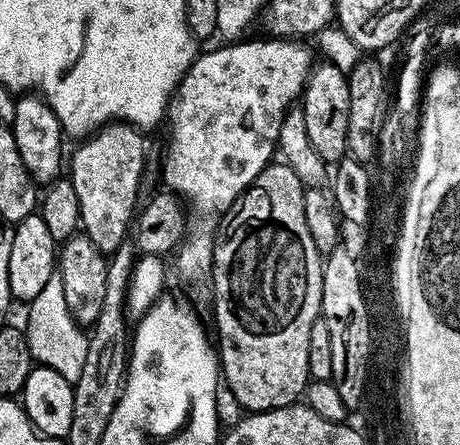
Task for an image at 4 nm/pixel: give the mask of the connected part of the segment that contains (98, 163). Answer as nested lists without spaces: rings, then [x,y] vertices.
[[[111,122],[90,133],[79,143],[82,145],[68,156],[68,178],[76,188],[76,199],[80,202],[81,231],[104,254],[114,254],[110,252],[116,251],[125,240],[127,243],[136,220],[136,209],[140,204],[139,188],[147,171],[146,144],[142,136],[143,133],[132,124]]]

